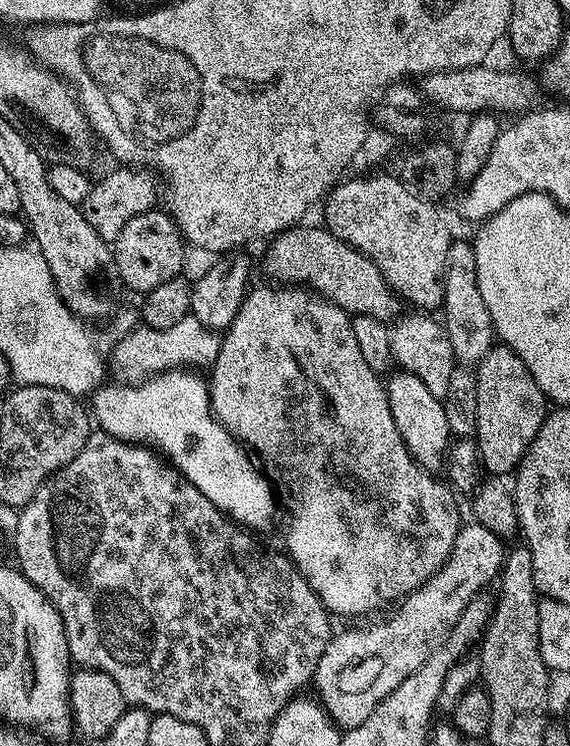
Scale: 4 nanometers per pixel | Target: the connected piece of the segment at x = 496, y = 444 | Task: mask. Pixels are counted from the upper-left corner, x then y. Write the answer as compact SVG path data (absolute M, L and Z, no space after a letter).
M502 343L492 347L475 365L474 371L478 390L478 422L474 439L480 450L483 471L494 476L515 473L544 421L544 392L538 382L534 382L526 362Z

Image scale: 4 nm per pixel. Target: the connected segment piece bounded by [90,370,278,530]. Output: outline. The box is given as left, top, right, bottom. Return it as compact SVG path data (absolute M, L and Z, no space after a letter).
M169 370L149 376L139 386L100 386L90 396L91 415L99 431L107 436L126 440L130 444L143 444L159 452L191 484L198 486L198 490L202 490L202 494L206 494L213 506L228 519L235 520L248 530L268 528L276 516L276 508L278 512L277 493L267 475L254 463L249 449L235 440L212 415L212 398L208 395L205 377L203 380L194 373L192 370Z

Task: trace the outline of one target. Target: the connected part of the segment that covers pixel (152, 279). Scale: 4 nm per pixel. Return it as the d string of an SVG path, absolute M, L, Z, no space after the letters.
M153 210L138 214L138 218L130 218L130 222L122 226L122 234L118 234L118 238L111 245L119 283L123 287L125 284L126 287L133 288L139 294L146 294L154 290L154 286L170 282L170 278L185 271L184 248L186 249L184 235L167 211Z

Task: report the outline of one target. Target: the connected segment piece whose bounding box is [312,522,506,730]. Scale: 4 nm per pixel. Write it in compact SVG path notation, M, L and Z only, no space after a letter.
M475 522L465 523L460 529L460 533L454 538L454 546L446 558L446 562L441 566L430 579L422 586L418 586L414 591L409 592L395 605L396 613L389 620L384 620L381 624L372 624L369 628L352 628L349 632L337 631L332 639L328 641L326 650L322 658L318 658L318 666L312 675L312 684L315 699L320 701L320 705L328 711L328 717L333 724L341 730L347 730L354 726L362 726L370 714L383 702L418 666L422 666L444 643L448 637L448 632L462 618L462 610L471 600L477 599L480 592L488 583L495 581L500 575L501 568L504 567L506 555L505 541L494 530Z

